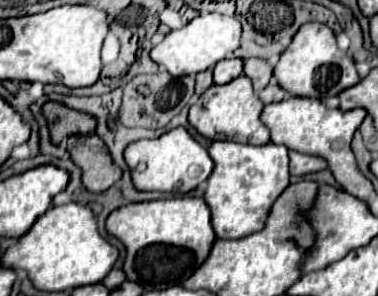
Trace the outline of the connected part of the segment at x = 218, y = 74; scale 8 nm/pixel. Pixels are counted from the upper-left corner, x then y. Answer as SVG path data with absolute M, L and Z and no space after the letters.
M230 57L230 59L222 59L214 65L214 71L212 71L212 79L216 85L224 85L226 81L232 81L234 77L240 77L242 75L242 59L236 59L236 57Z

